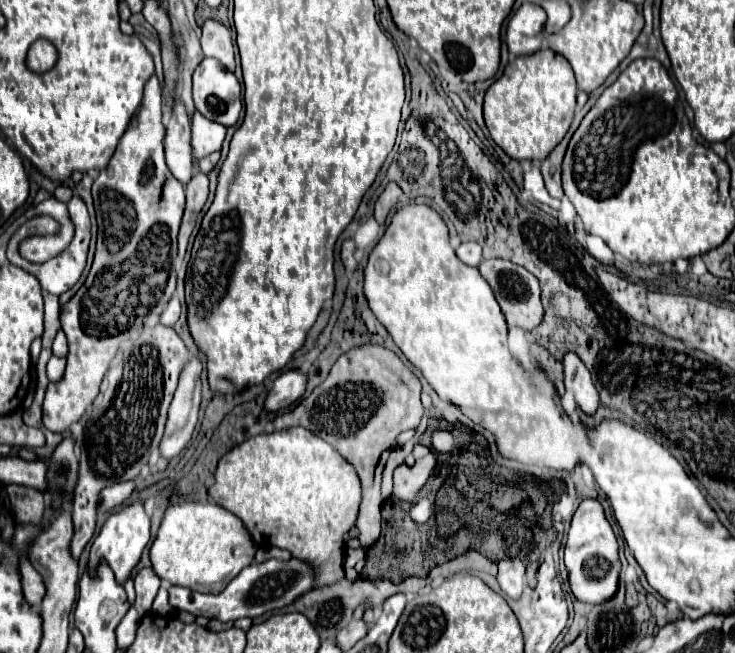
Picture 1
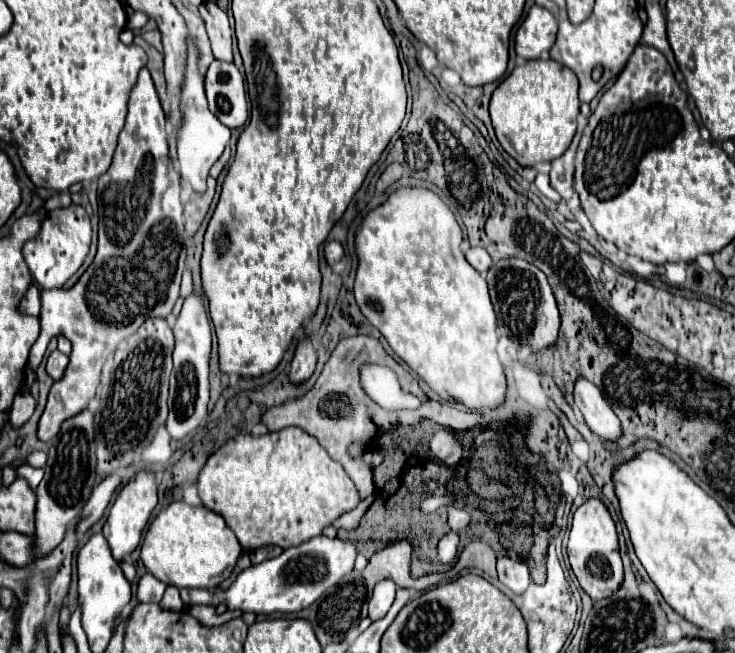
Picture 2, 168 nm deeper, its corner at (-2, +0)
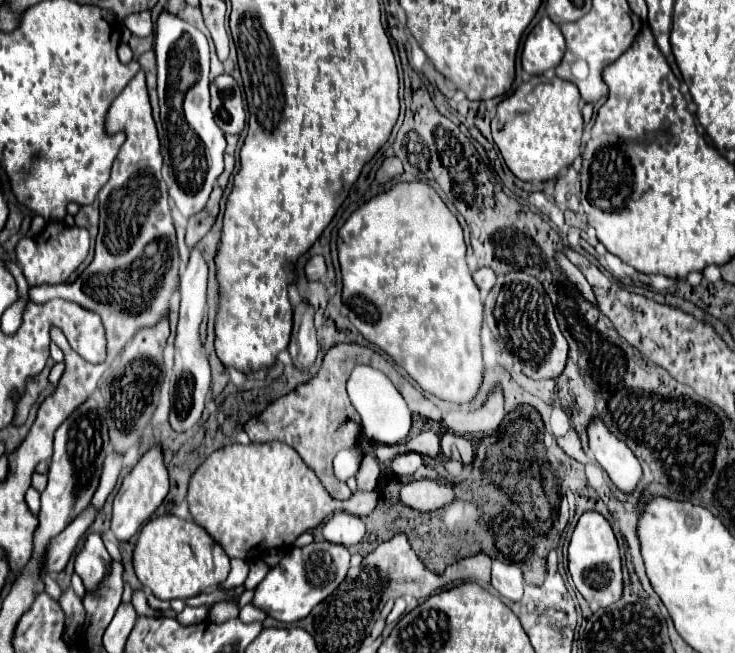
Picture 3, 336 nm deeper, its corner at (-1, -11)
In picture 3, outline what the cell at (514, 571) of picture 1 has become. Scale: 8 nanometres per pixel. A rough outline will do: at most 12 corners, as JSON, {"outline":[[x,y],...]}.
{"outline":[[493,560],[491,584],[501,596],[521,600],[523,572]]}

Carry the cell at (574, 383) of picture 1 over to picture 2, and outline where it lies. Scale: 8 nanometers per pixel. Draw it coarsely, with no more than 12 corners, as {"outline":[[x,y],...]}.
{"outline":[[580,377],[576,407],[602,441],[616,443],[622,427],[600,389]]}

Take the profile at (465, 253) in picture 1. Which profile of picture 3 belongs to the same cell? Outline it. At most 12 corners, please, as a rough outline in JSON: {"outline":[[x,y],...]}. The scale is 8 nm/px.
{"outline":[[491,268],[473,272],[473,280],[485,296],[495,284]]}

